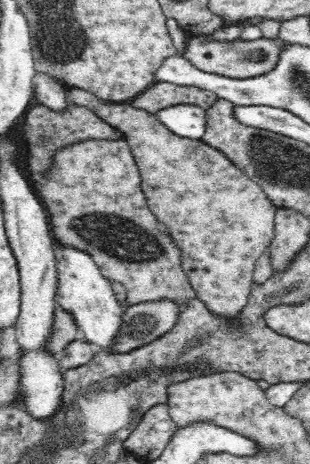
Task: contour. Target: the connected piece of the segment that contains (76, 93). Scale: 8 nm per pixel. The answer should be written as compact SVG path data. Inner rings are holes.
M67 88L65 92L69 101L95 111L105 122L123 131L141 173L141 188L148 208L181 249L181 267L191 281L196 298L205 302L215 315L234 319L248 301L257 259L267 251L274 236L275 205L265 191L220 150L201 140L178 137L167 130L155 114L131 106L129 102L101 100L90 91L79 88Z

